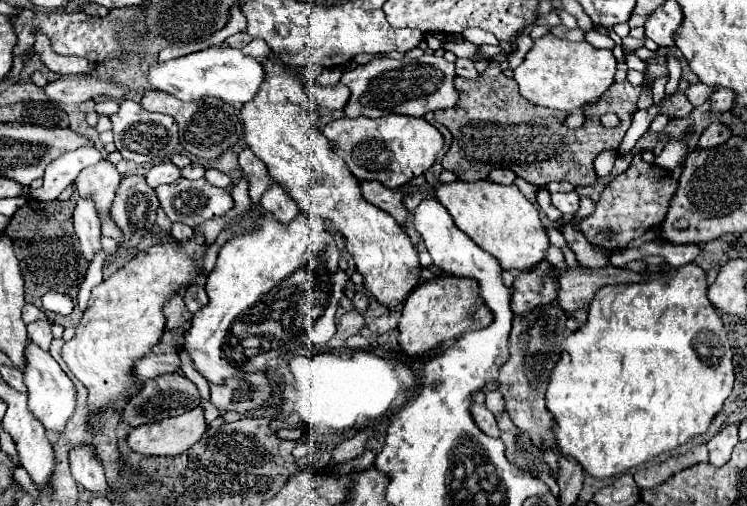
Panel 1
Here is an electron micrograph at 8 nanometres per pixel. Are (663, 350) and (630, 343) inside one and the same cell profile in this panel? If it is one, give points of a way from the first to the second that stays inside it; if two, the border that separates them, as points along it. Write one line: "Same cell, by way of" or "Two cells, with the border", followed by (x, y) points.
Same cell, by way of (649, 341)

